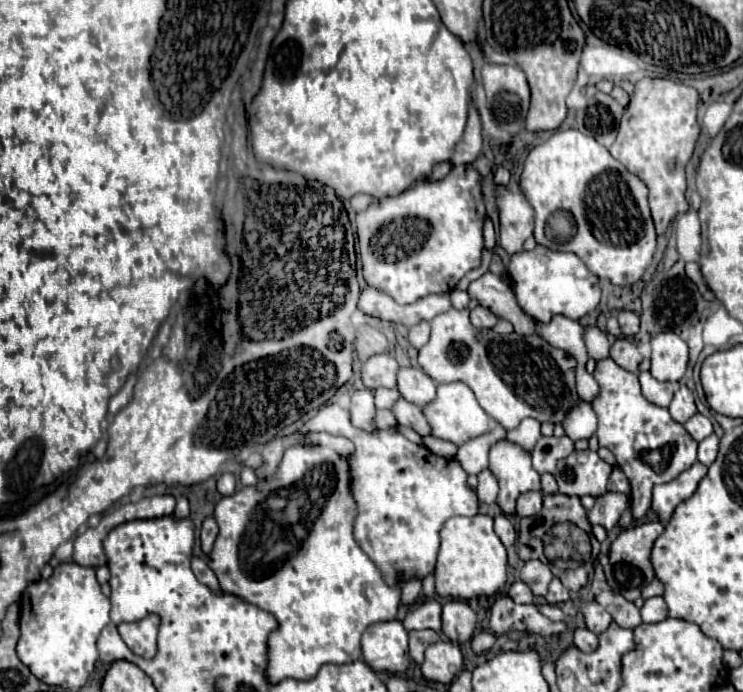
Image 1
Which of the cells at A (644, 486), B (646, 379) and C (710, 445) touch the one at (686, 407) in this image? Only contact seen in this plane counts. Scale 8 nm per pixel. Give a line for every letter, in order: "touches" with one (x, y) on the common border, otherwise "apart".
A: touches (672, 418)
B: touches (672, 395)
C: apart

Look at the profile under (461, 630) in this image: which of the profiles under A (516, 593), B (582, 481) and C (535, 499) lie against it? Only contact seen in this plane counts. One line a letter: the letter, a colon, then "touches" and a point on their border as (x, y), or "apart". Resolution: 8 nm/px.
A: apart
B: apart
C: apart

